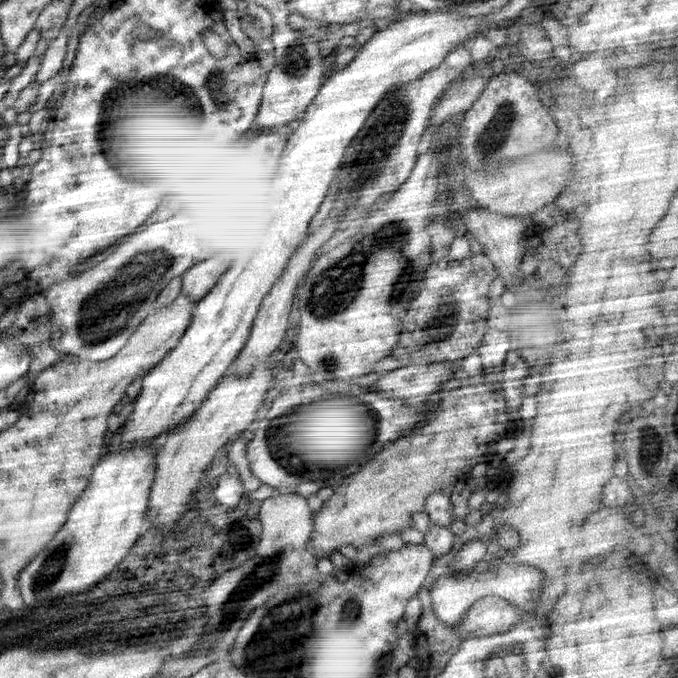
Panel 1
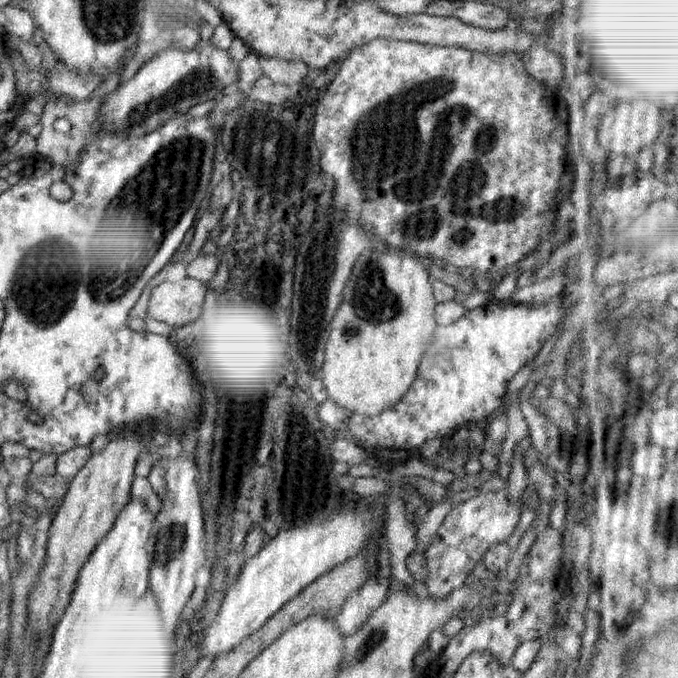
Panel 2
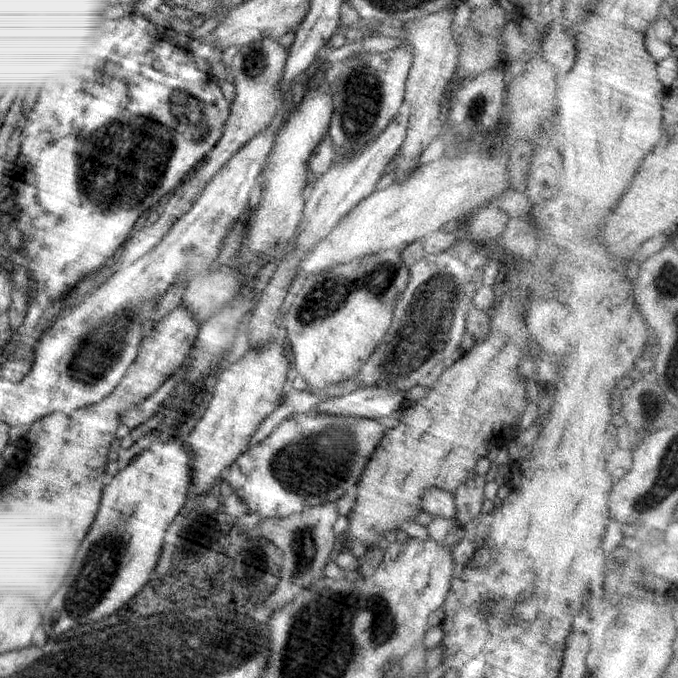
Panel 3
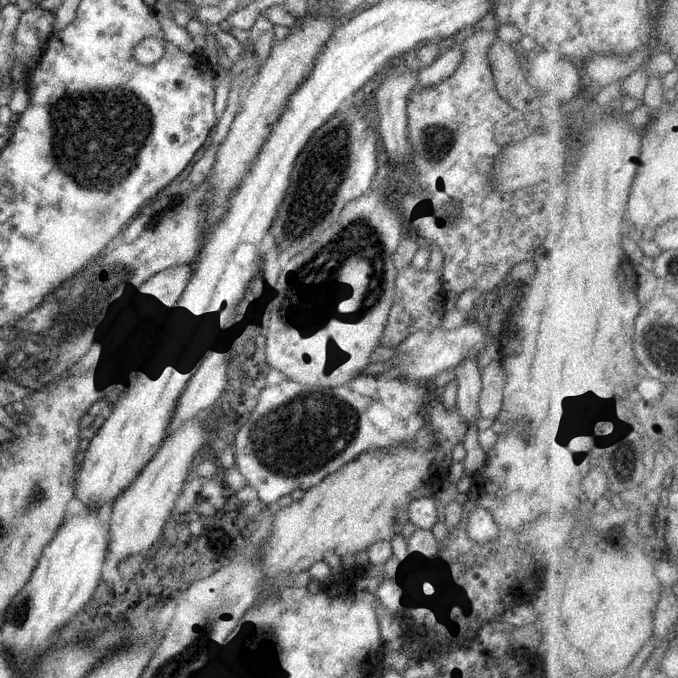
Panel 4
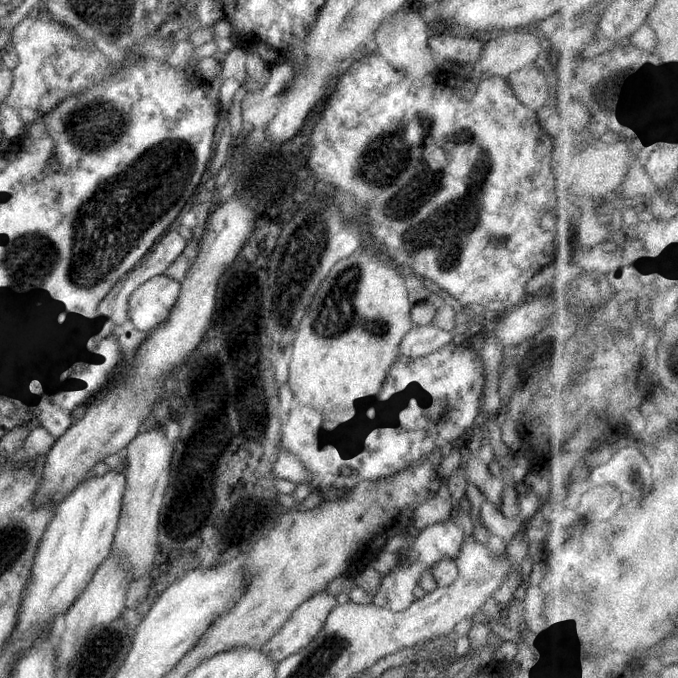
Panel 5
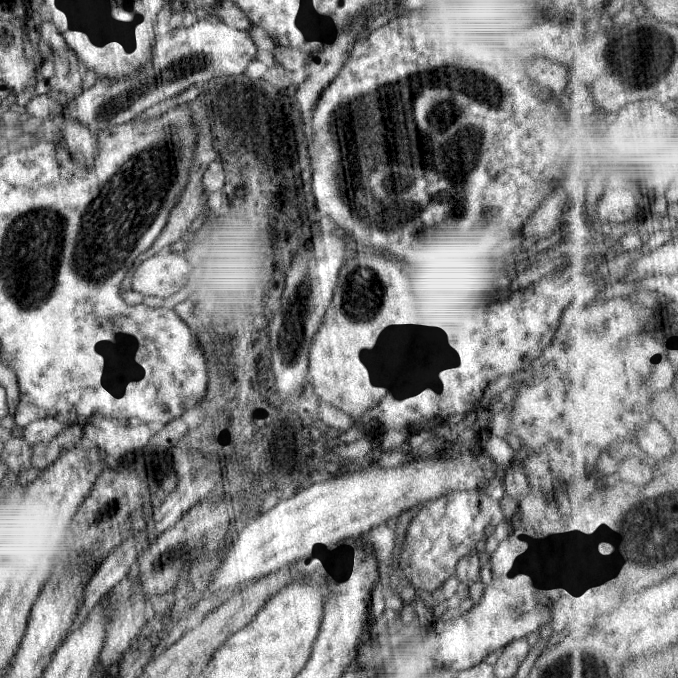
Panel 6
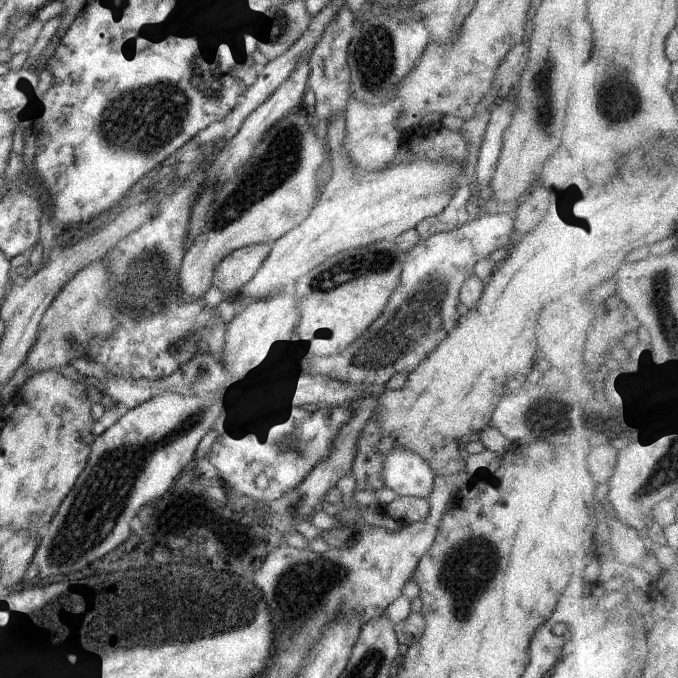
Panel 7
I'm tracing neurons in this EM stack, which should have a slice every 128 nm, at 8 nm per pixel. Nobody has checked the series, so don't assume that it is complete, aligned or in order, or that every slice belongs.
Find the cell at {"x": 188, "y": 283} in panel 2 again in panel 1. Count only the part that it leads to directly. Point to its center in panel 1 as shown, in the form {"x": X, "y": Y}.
{"x": 201, "y": 279}

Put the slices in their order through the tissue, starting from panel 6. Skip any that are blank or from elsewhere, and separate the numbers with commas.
6, 2, 5, 4, 1, 3, 7

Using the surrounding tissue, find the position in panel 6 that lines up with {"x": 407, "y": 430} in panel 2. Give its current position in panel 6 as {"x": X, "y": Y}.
{"x": 388, "y": 422}

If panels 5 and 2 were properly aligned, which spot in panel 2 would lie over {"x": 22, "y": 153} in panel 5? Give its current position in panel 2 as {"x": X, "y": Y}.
{"x": 36, "y": 165}

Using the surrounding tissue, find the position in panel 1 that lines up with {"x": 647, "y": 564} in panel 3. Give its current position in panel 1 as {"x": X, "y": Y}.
{"x": 625, "y": 589}

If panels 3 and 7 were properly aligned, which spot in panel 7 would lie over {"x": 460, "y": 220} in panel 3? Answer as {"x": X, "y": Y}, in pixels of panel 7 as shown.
{"x": 466, "y": 204}

